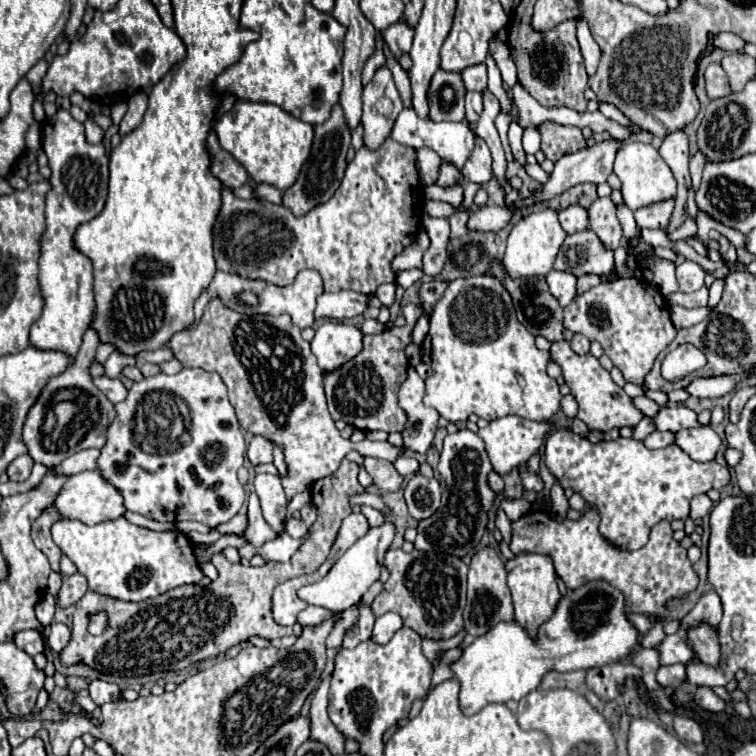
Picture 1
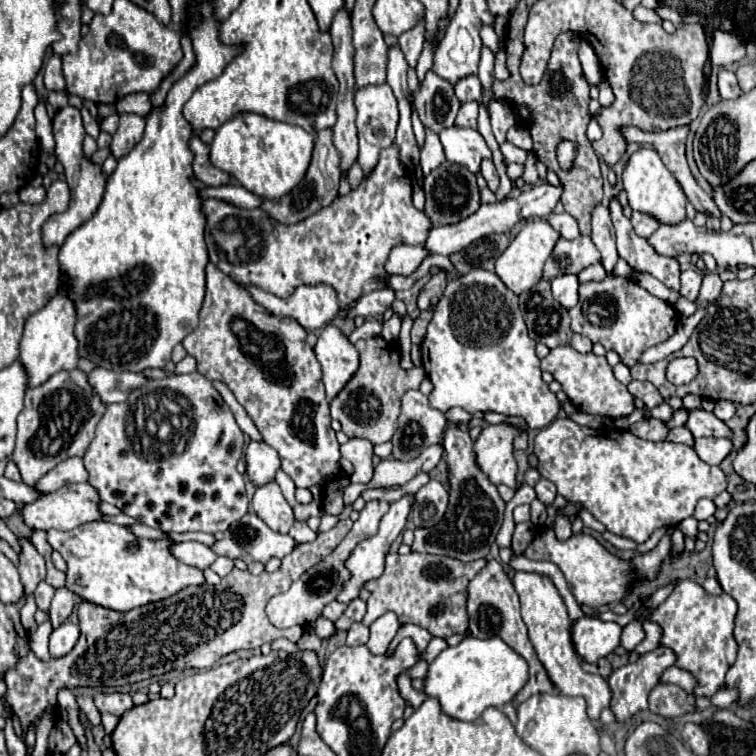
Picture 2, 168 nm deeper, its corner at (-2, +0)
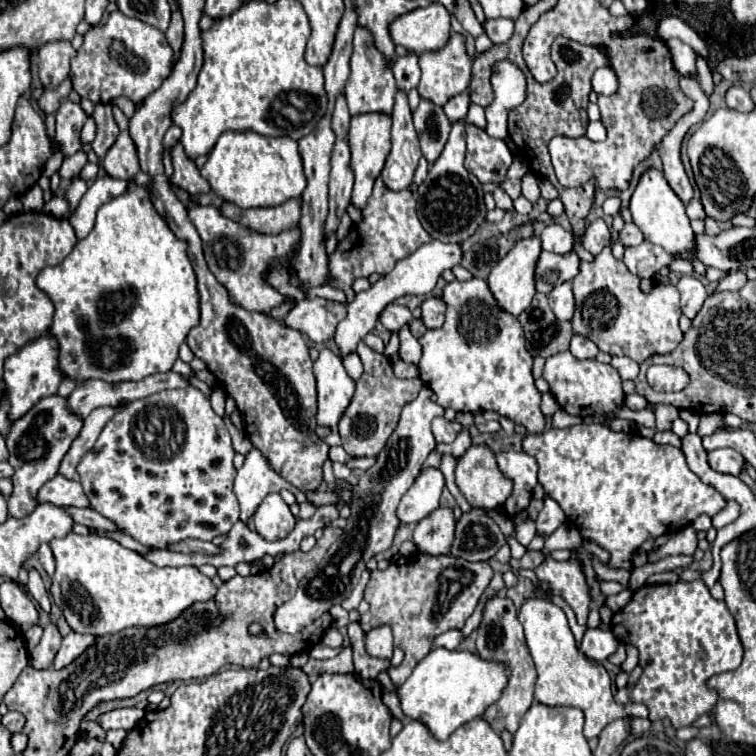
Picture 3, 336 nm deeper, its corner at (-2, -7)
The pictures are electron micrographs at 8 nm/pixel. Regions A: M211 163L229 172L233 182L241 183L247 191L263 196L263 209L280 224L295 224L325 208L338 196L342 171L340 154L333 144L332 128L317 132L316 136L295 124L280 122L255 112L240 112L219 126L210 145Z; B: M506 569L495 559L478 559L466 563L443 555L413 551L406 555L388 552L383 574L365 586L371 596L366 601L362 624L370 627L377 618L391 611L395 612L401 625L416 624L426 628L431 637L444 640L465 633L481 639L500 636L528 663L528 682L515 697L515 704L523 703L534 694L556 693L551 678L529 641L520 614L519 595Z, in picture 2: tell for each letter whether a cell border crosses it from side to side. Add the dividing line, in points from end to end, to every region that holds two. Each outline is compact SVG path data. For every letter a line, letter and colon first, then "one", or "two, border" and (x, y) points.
A: two, border (315, 136), (308, 166), (299, 183), (278, 198), (264, 199)
B: two, border (487, 560), (484, 566), (467, 584), (465, 599), (467, 633)

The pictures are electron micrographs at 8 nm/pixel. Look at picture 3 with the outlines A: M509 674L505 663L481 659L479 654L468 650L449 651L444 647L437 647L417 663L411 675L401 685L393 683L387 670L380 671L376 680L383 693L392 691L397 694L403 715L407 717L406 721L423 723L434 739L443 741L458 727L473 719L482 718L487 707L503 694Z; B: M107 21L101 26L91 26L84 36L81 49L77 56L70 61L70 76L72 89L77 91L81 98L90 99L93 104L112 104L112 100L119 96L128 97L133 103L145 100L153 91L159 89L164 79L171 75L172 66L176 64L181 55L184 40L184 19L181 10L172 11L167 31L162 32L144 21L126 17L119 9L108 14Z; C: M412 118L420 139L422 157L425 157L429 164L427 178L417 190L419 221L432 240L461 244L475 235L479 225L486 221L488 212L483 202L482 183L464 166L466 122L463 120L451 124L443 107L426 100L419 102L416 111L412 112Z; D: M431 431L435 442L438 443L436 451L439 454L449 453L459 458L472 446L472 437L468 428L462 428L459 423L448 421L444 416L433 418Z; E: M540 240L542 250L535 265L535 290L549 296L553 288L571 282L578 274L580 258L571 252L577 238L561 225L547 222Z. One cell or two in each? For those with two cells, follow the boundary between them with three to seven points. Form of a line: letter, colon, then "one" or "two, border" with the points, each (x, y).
A: one
B: two, border (164, 32), (166, 42), (172, 51), (173, 64)
C: two, border (452, 124), (442, 150), (435, 160), (429, 164)
D: two, border (461, 427), (450, 442), (438, 444)
E: two, border (542, 250), (558, 254), (570, 252)

